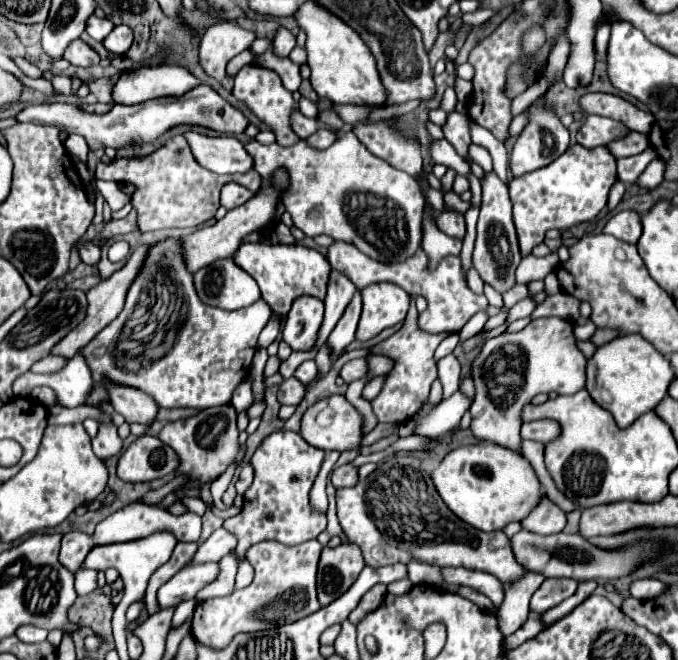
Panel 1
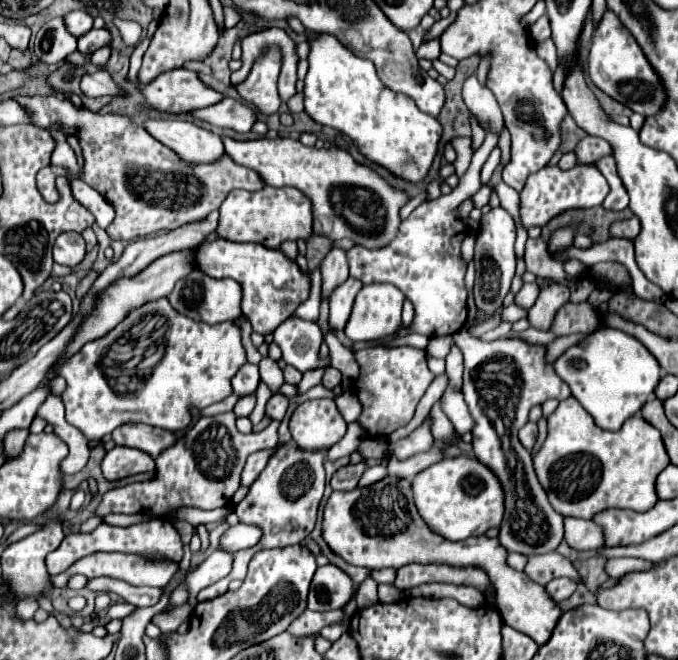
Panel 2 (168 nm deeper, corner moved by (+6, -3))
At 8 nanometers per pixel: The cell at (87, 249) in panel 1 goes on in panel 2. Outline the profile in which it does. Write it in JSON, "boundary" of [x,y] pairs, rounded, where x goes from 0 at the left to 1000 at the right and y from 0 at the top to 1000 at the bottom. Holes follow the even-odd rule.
{"boundary":[[[90,353],[78,371],[78,392],[99,405],[117,402],[125,392],[125,386],[128,377],[119,353]]]}

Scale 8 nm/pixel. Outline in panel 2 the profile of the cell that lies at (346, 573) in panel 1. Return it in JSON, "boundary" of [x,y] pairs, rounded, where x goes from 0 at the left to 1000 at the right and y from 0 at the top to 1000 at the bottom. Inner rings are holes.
{"boundary":[[[491,853],[468,859],[456,892],[456,923],[488,926],[506,923],[524,895],[521,877]]]}

